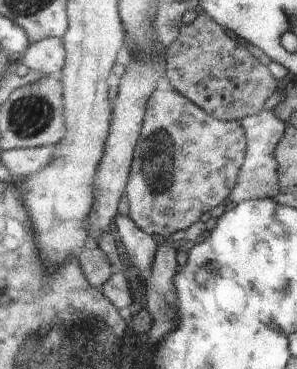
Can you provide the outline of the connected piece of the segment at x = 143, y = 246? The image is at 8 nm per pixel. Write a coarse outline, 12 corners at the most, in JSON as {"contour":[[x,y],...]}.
{"contour":[[116,215],[117,234],[138,277],[151,276],[158,245],[130,216]]}

